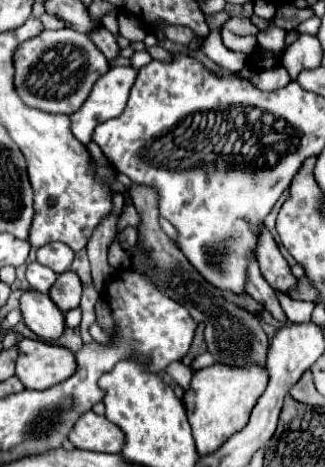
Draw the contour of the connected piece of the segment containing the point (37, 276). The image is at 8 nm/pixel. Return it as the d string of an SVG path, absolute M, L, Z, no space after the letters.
M38 261L30 263L28 269L26 269L26 279L28 279L28 283L30 283L30 287L32 287L34 291L46 293L46 291L54 285L56 277L58 277L58 275L56 275L54 271L50 271L48 267L42 267Z

